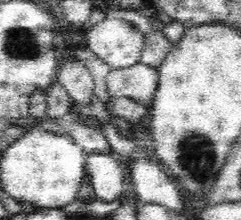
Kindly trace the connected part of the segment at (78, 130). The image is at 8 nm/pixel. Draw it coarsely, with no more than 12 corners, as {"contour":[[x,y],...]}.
{"contour":[[71,113],[55,117],[55,122],[87,148],[113,153],[99,129],[89,129]]}

